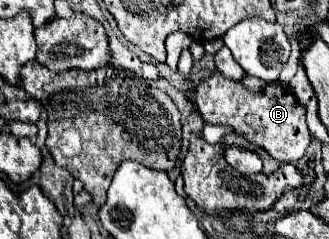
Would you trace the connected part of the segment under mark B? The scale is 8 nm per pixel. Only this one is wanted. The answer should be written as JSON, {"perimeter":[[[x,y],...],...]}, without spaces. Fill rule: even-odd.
{"perimeter":[[[215,71],[209,79],[203,79],[197,85],[195,103],[207,123],[233,127],[237,135],[263,147],[273,159],[283,163],[301,159],[311,141],[305,123],[305,107],[295,99],[287,85],[267,85],[263,91],[251,93],[239,81],[227,79]]]}

